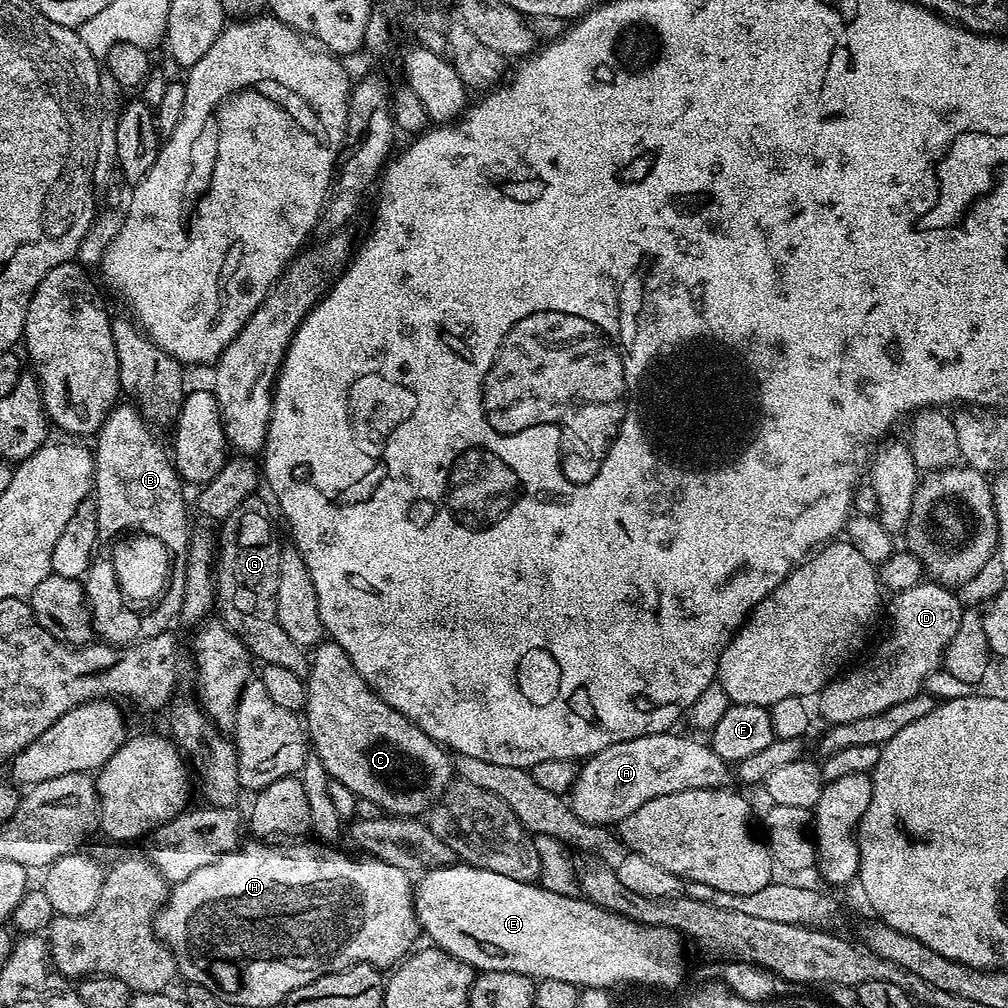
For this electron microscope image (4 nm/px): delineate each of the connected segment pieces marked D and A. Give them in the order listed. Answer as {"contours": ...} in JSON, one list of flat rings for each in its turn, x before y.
{"contours":[[[921,582,891,597,892,633,881,642,880,649,861,668,837,675,818,693,820,712,828,719,829,725,854,722,854,718,866,718,870,714,882,714,882,710,898,706,898,702,906,702,906,698,921,695,927,676,941,667,944,651,948,649,954,634,958,634,958,626,964,617,965,609,960,608,960,600,954,593,951,587,941,583]],[[669,730,630,738,587,757,579,765,570,793,570,807,574,814,582,818,582,822,616,826,634,814,638,806,659,796,699,788,722,788,733,783,734,772,729,761,718,758,711,743,704,741,703,744,700,740,675,736,674,733]]]}

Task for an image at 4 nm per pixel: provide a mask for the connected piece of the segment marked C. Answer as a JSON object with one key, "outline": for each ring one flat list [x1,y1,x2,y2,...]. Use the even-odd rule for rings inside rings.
{"outline":[[325,638,311,649,306,677,308,707,306,709,306,736,314,755,326,766,331,779,350,786,357,800,374,802,381,813,389,816,423,817,432,805,448,791,454,780,452,756,414,722,387,704,377,692,354,670,350,654,330,638]]}

